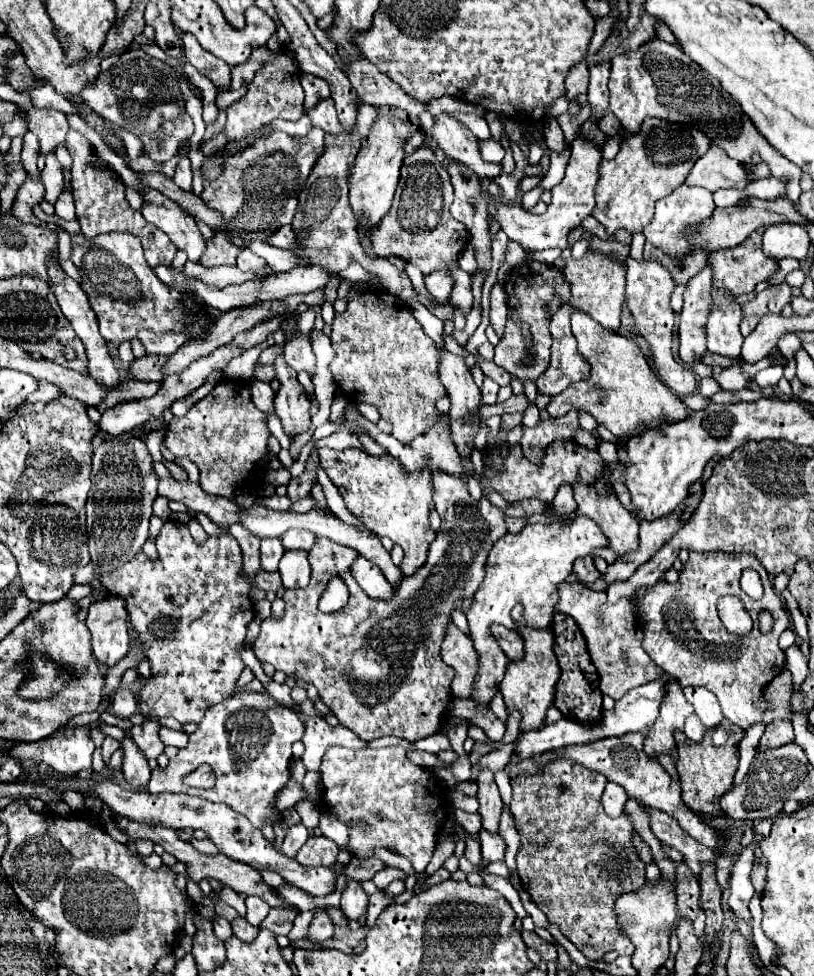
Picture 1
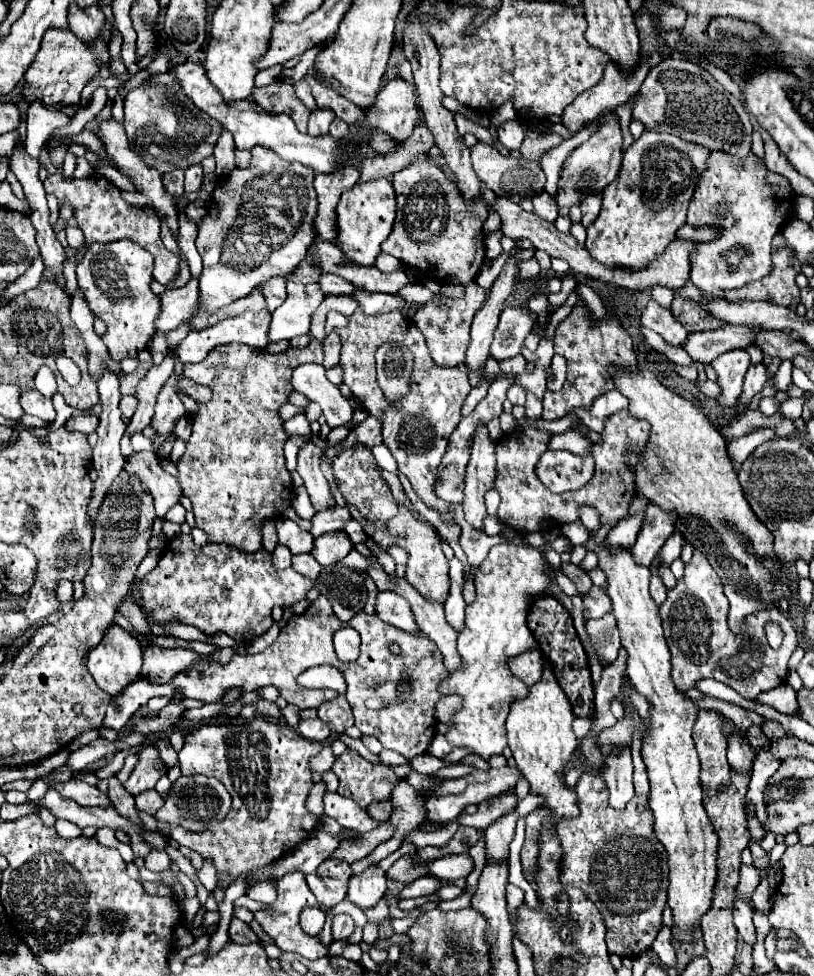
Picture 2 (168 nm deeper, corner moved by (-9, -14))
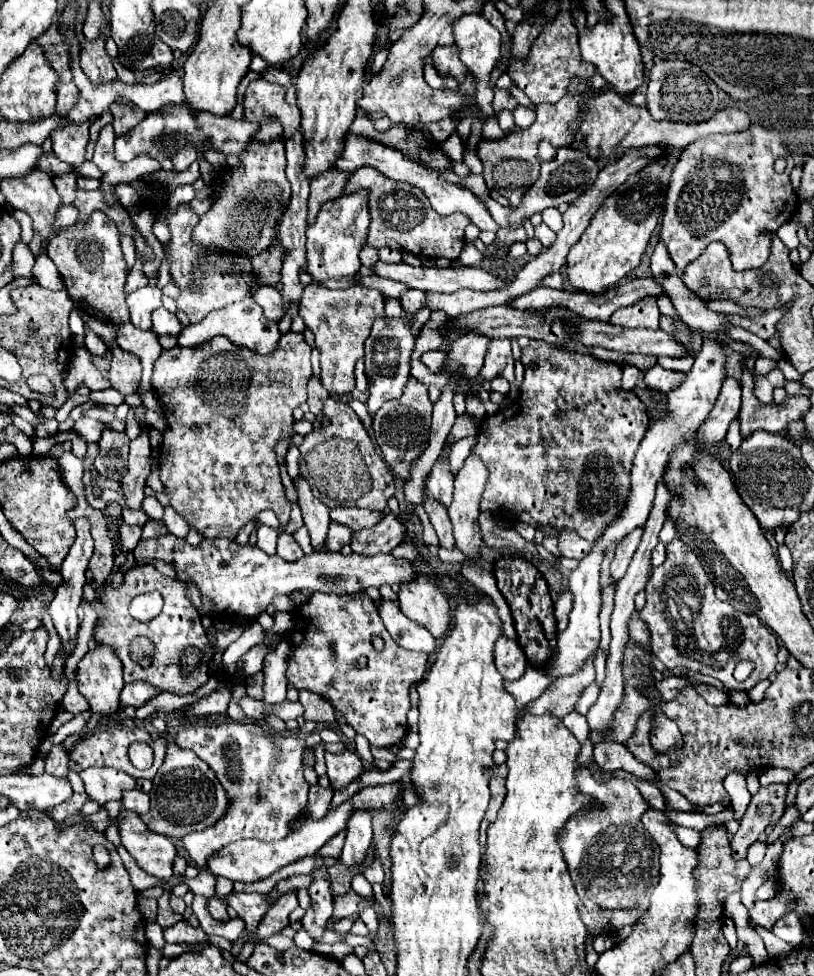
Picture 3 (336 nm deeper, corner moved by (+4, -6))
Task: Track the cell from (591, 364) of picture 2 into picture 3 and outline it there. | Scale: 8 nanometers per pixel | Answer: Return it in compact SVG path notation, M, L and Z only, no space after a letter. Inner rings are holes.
M532 340L524 350L522 350L522 358L520 362L524 364L524 382L520 388L520 398L516 400L516 404L512 404L512 408L508 408L506 412L494 412L492 416L484 418L480 422L480 432L478 432L478 442L472 446L472 452L484 462L489 472L488 482L486 482L486 490L482 494L480 500L480 510L484 512L492 512L496 516L506 516L518 522L526 522L526 524L548 524L554 530L572 530L576 532L580 538L586 538L588 542L596 542L600 538L600 534L604 534L604 530L620 516L626 498L630 494L630 470L632 470L632 460L636 456L636 450L650 426L650 418L648 418L648 410L646 406L640 402L640 398L636 394L630 394L626 390L622 390L622 370L618 364L614 362L602 362L596 360L592 356L586 354L570 354L566 350L558 350L552 344L544 344L538 340Z

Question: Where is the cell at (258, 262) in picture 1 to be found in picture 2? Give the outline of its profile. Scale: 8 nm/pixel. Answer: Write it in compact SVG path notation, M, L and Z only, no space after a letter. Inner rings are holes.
M269 278L259 288L261 288L261 292L267 300L267 310L269 312L273 312L285 300L285 280L283 278Z

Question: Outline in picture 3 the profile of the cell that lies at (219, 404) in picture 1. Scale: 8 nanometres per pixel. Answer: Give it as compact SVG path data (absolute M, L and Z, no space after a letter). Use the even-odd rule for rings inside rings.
M296 332L284 334L276 354L268 354L268 358L252 354L224 336L216 336L192 348L174 346L162 350L160 358L154 362L150 380L168 424L158 458L160 480L164 484L164 494L170 498L170 506L190 522L190 528L198 530L204 538L234 540L238 530L262 510L272 510L282 526L288 524L290 502L284 496L274 446L280 438L294 436L292 410L306 402L310 378L310 346L304 334Z

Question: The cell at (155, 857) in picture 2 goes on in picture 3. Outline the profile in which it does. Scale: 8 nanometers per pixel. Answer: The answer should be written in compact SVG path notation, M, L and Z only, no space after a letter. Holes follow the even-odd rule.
M120 810L120 836L124 848L142 870L156 878L172 876L172 860L176 856L176 848L170 838L148 830L148 826L140 822L140 816L128 810Z

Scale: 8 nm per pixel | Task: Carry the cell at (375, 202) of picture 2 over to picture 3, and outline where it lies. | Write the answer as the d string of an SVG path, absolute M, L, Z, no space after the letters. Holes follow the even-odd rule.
M356 192L352 196L340 196L332 202L326 202L322 210L318 212L318 218L312 226L308 226L306 236L306 270L312 278L318 282L324 282L328 278L342 278L342 276L354 276L360 270L360 250L366 244L366 234L370 226L370 214L368 214L368 202L364 192Z

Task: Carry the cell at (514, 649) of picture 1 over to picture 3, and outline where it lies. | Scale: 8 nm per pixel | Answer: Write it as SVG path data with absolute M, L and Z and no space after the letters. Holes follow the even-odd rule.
M500 636L494 644L494 664L504 680L518 680L528 666L518 642L506 636Z

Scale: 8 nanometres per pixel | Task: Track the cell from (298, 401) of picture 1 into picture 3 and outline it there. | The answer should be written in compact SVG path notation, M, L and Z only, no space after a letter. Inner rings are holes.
M298 478L294 482L296 490L298 490L298 498L300 498L300 508L302 508L302 516L304 516L304 526L308 528L312 546L316 552L320 552L326 546L326 534L328 534L328 526L330 526L330 510L312 494L312 490L308 490L308 482L304 482L304 478Z

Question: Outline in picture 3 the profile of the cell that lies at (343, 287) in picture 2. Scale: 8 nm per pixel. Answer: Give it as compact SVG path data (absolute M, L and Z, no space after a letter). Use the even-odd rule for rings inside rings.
M360 278L360 284L362 286L372 286L376 290L380 290L384 296L392 296L392 298L398 298L402 296L406 290L410 290L406 284L402 282L396 282L396 280L386 280L386 278Z

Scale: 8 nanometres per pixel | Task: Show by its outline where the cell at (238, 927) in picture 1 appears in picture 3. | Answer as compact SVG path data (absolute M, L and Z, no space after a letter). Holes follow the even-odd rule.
M212 896L212 898L208 898L208 912L212 914L212 918L216 918L216 920L228 920L228 914L226 914L226 904L218 898L218 896Z

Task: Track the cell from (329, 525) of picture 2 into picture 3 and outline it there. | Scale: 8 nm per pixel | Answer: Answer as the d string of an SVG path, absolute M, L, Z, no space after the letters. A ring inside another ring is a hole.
M336 508L330 512L334 522L340 522L352 530L362 530L378 524L382 520L382 512L372 512L372 510L362 510L362 508Z

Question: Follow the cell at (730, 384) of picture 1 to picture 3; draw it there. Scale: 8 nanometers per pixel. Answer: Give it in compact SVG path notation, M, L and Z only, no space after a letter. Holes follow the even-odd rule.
M652 366L646 370L644 374L644 386L648 390L658 390L658 392L670 392L674 388L678 388L678 384L684 382L684 372L672 372L672 370L664 370L662 366Z

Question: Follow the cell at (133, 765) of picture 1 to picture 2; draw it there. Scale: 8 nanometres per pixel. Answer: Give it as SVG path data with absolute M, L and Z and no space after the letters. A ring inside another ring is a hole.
M151 788L151 790L145 790L145 792L141 792L141 794L137 794L135 796L135 804L137 804L137 810L141 810L141 812L147 812L147 814L155 814L161 806L163 806L163 796L155 790L155 788Z

